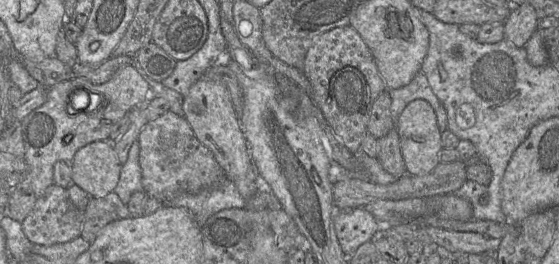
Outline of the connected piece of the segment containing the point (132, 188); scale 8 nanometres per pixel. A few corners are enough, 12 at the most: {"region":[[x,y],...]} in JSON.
{"region":[[136,139],[114,189],[125,205],[143,190]]}

